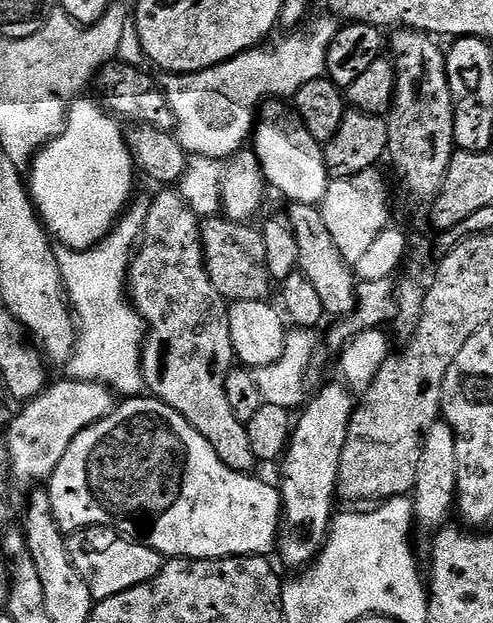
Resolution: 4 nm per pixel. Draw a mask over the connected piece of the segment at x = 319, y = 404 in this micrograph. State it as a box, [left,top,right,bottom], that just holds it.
[276,382,355,569]

